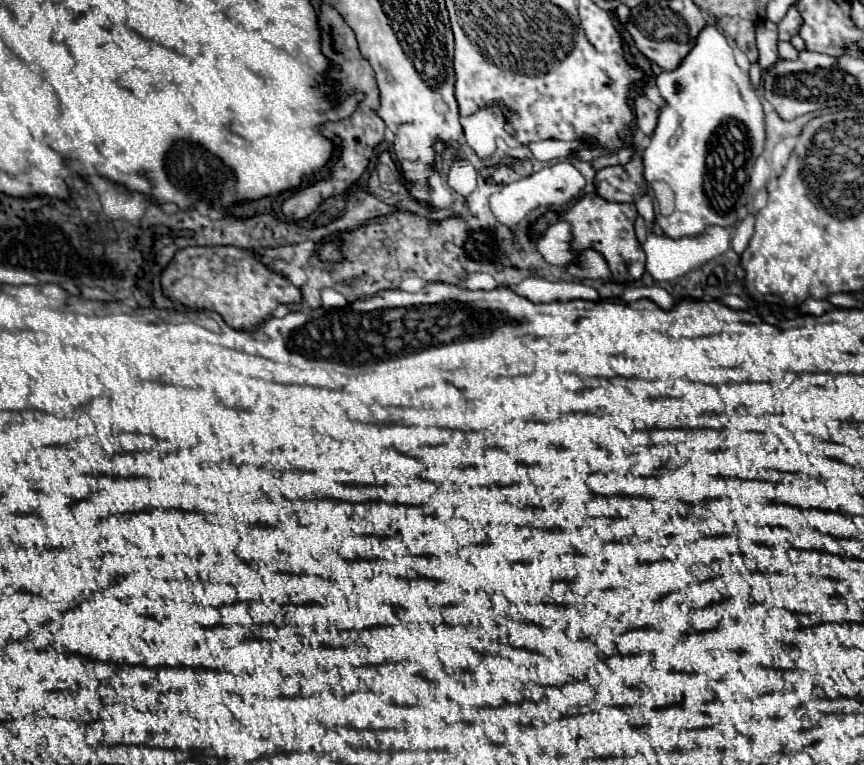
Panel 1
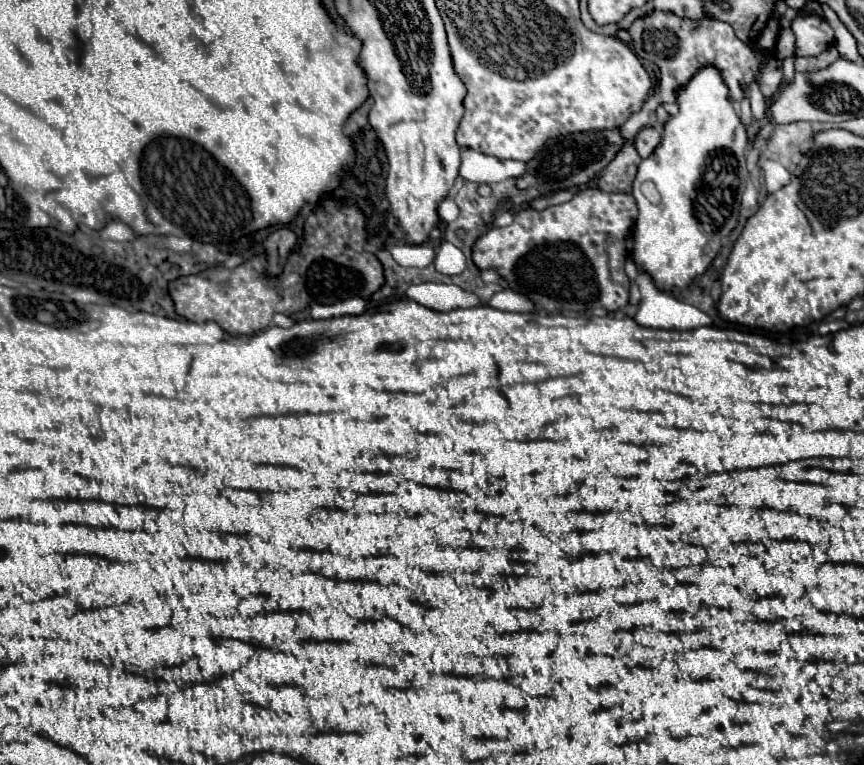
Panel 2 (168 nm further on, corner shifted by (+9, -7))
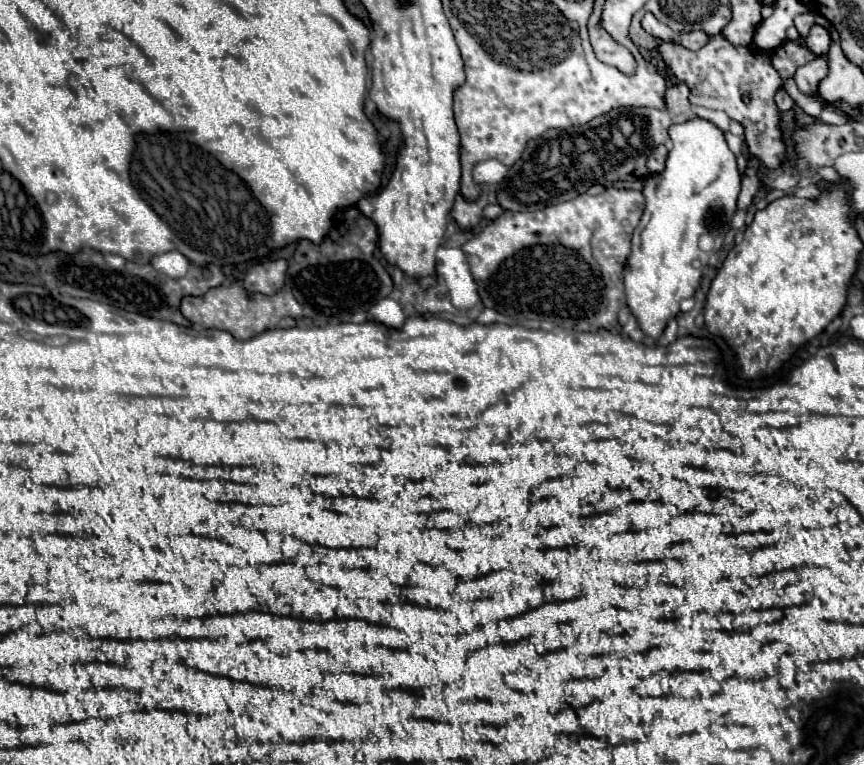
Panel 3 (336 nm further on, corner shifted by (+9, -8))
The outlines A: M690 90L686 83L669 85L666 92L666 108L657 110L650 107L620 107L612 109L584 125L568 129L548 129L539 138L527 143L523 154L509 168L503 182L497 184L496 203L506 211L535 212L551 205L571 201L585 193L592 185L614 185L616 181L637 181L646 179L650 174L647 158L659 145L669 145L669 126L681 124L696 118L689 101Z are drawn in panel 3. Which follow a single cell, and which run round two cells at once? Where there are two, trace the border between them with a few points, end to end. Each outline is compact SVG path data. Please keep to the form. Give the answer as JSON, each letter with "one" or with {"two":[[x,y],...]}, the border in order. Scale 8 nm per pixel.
{"A":"one"}

